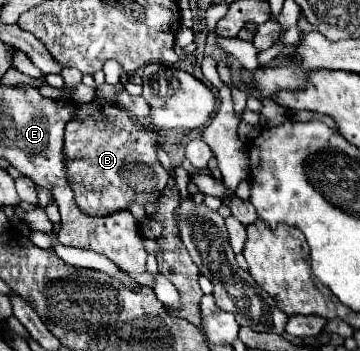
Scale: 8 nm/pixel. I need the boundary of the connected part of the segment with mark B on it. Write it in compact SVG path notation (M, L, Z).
M95 96L93 102L103 108L85 120L67 122L63 138L65 172L75 192L77 208L89 216L107 216L127 208L131 202L155 202L169 180L169 172L157 158L157 148L163 142L161 136L107 98Z

